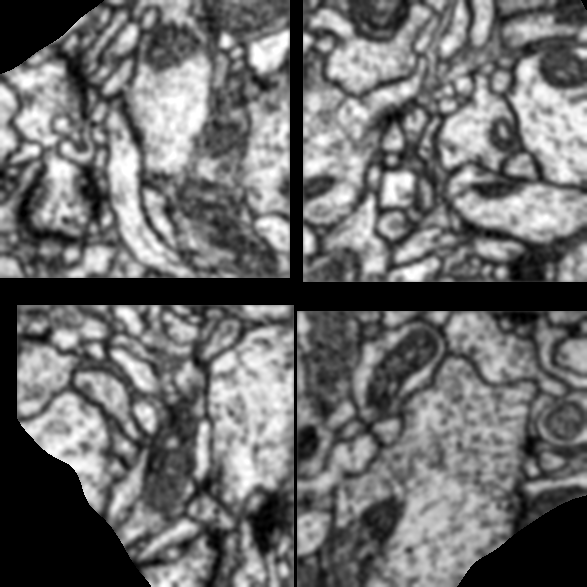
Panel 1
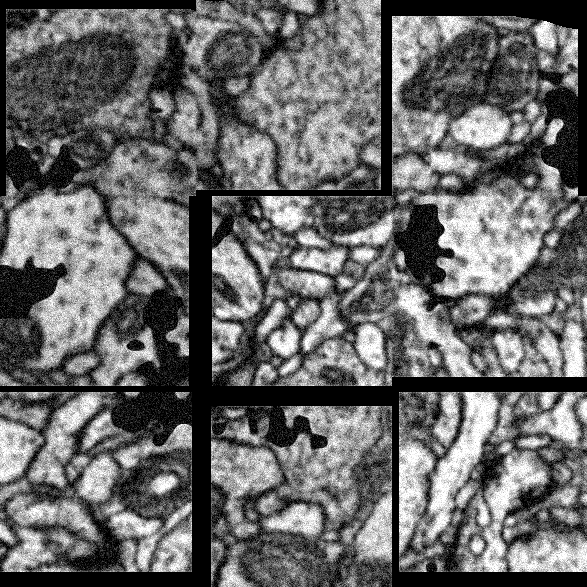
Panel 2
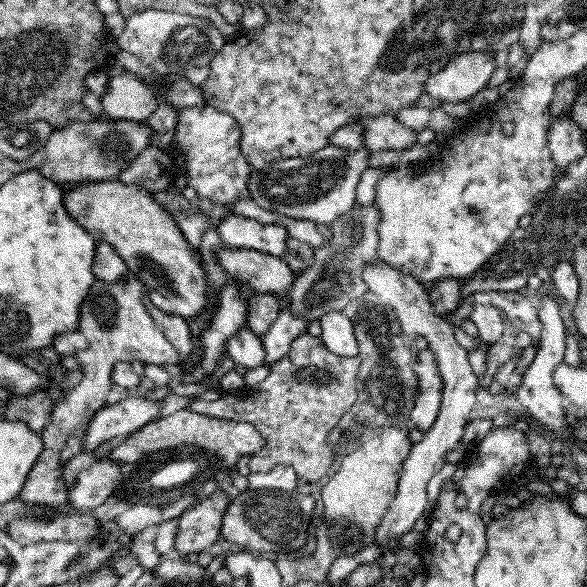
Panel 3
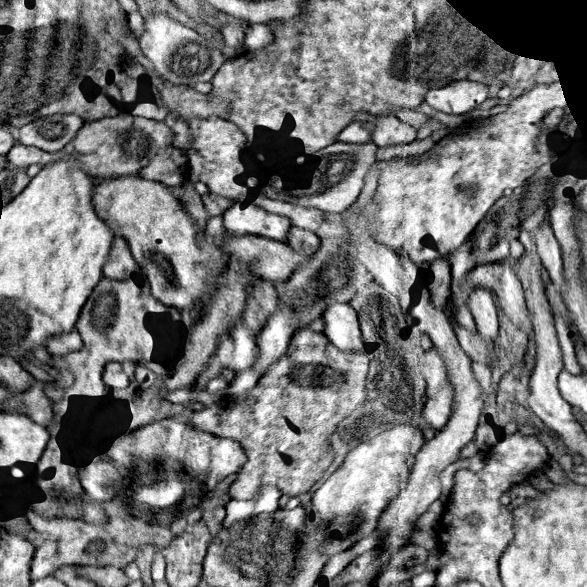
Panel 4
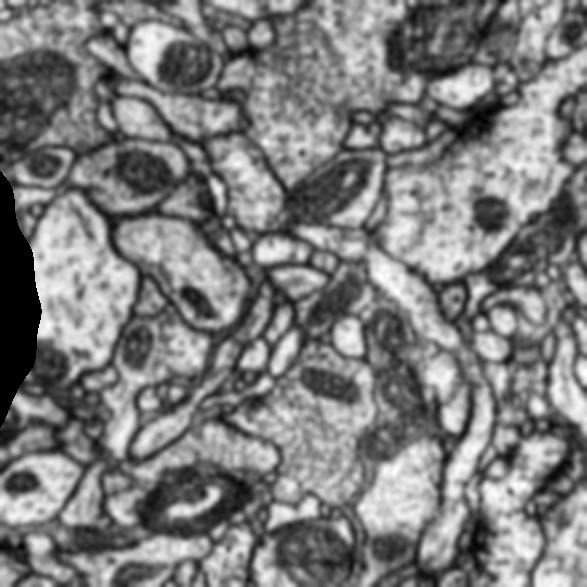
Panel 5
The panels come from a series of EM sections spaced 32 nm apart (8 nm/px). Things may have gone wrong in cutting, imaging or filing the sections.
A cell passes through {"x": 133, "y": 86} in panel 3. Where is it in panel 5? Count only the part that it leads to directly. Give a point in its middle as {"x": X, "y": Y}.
{"x": 137, "y": 119}

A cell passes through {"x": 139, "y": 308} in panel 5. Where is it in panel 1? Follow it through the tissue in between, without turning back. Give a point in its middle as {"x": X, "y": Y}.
{"x": 521, "y": 166}

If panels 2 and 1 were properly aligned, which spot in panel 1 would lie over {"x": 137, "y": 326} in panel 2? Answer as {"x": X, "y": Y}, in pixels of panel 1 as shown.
{"x": 494, "y": 130}

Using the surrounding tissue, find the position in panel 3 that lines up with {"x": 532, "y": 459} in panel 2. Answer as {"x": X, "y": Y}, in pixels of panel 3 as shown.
{"x": 511, "y": 436}

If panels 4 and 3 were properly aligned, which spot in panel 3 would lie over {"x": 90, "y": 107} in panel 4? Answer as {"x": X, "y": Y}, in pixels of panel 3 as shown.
{"x": 58, "y": 115}

